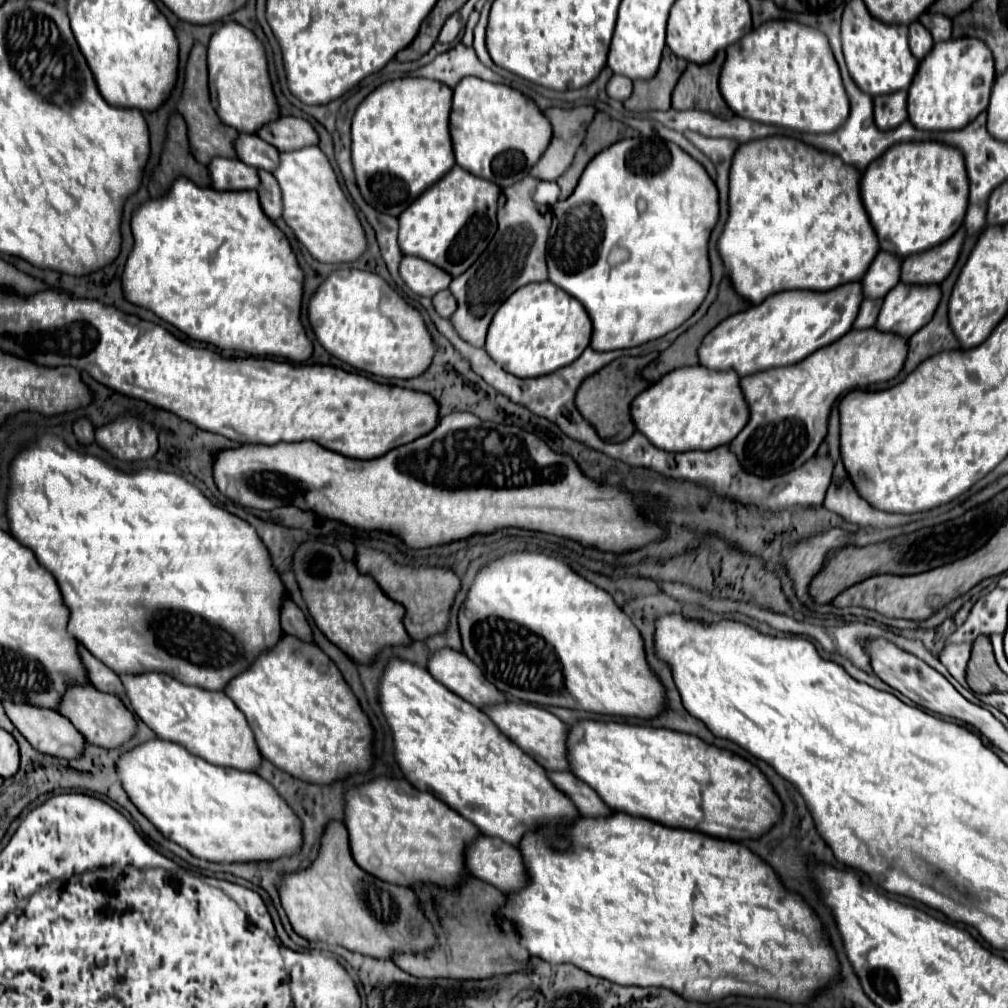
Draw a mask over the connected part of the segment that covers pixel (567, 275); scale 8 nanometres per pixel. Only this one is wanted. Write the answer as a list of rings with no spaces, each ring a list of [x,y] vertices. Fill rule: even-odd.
[[[622,139],[588,163],[574,193],[554,207],[546,261],[550,281],[576,297],[588,311],[594,325],[590,343],[594,351],[638,347],[674,331],[694,315],[712,281],[708,241],[718,215],[716,183],[696,159],[672,141]],[[590,205],[600,211],[602,221],[590,221]]]

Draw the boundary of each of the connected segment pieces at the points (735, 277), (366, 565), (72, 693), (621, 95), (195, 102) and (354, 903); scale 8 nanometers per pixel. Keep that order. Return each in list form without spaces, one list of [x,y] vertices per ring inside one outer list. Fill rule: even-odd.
[[[766,137],[766,139],[756,139],[756,141],[748,141],[744,145],[738,147],[736,155],[734,155],[734,163],[730,169],[730,217],[724,225],[724,231],[718,239],[718,251],[722,255],[724,267],[728,277],[732,279],[734,289],[748,299],[750,303],[758,305],[762,303],[766,297],[786,291],[786,289],[812,289],[812,291],[828,291],[834,289],[842,283],[850,283],[850,281],[860,281],[860,277],[864,275],[864,271],[870,267],[870,263],[874,261],[876,253],[880,251],[880,243],[876,237],[876,231],[872,229],[872,223],[866,215],[866,209],[862,205],[860,199],[860,171],[852,165],[846,165],[838,155],[832,155],[828,151],[820,151],[812,145],[806,145],[798,139],[792,137]]]
[[[358,549],[356,567],[362,575],[372,577],[390,599],[404,605],[404,609],[406,609],[404,625],[412,639],[426,641],[428,637],[446,631],[448,621],[450,621],[450,609],[454,605],[454,597],[460,591],[460,579],[452,571],[400,567],[388,555],[374,551],[374,549]]]
[[[92,685],[70,687],[60,703],[60,713],[72,721],[72,725],[84,735],[88,743],[104,749],[116,749],[124,745],[136,733],[136,715],[126,709],[126,705],[116,695],[96,691]]]
[[[612,75],[612,79],[608,81],[608,87],[606,87],[608,95],[612,99],[618,99],[618,101],[624,101],[630,97],[632,93],[632,79],[624,77],[624,75]]]
[[[194,45],[190,51],[190,61],[186,67],[186,83],[184,83],[182,99],[178,101],[178,111],[188,123],[188,137],[190,137],[190,145],[192,145],[192,153],[194,153],[196,161],[200,161],[202,165],[210,165],[210,161],[216,157],[236,159],[234,141],[238,139],[238,131],[224,125],[210,103],[208,61],[206,61],[206,47],[204,45]]]
[[[340,821],[326,827],[320,853],[310,869],[282,877],[282,907],[300,937],[340,945],[352,953],[390,959],[396,953],[428,953],[438,941],[412,889],[384,883],[362,871],[350,853],[348,831]]]

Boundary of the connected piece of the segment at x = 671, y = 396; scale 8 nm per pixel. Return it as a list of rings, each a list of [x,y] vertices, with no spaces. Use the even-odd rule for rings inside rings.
[[[694,365],[670,371],[658,383],[642,391],[632,403],[632,415],[638,431],[656,447],[664,451],[690,451],[730,443],[730,439],[746,427],[750,409],[736,371],[708,371],[708,367]]]

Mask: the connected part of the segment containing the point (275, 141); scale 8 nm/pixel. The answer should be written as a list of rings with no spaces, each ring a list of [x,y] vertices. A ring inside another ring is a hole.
[[[282,117],[276,123],[264,125],[258,131],[258,137],[262,137],[266,143],[274,145],[282,153],[308,145],[318,145],[316,129],[306,119],[298,117]]]

